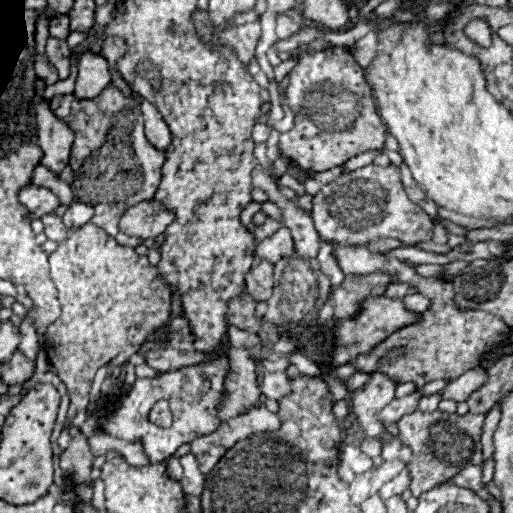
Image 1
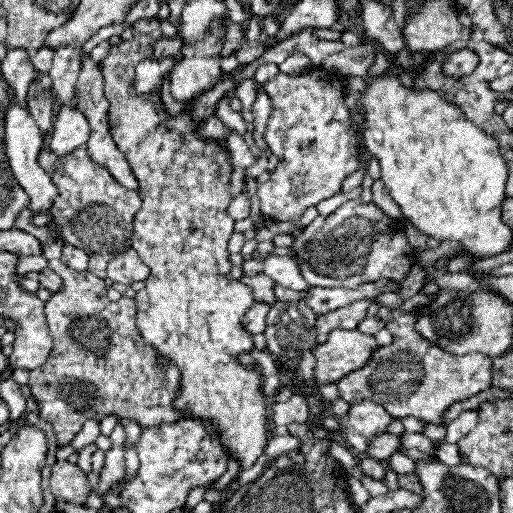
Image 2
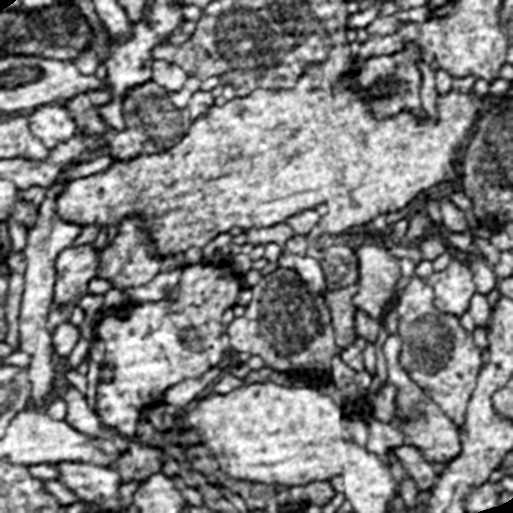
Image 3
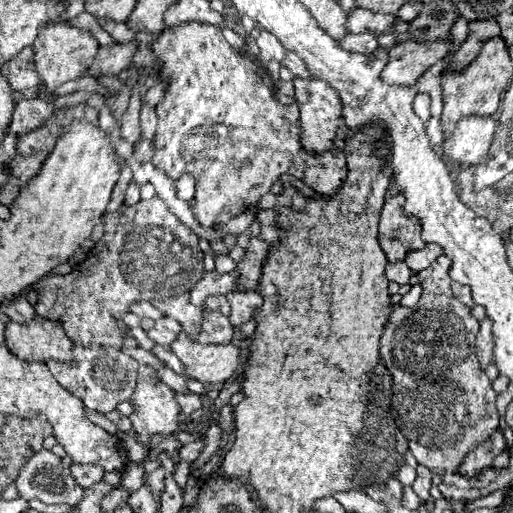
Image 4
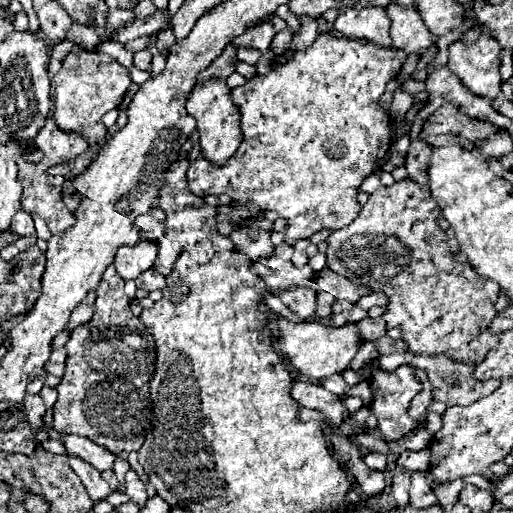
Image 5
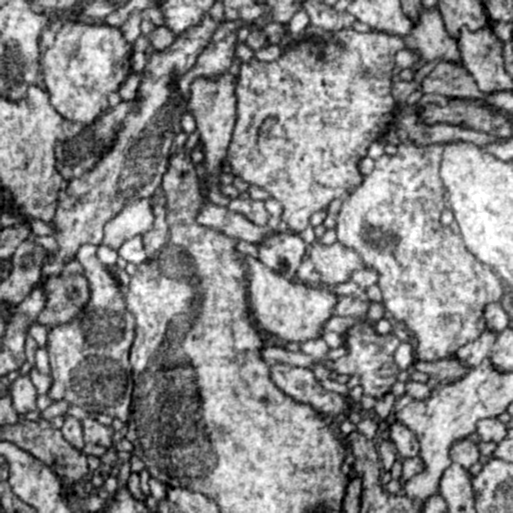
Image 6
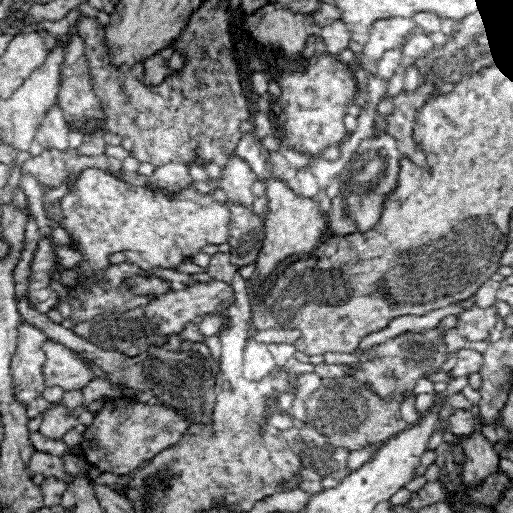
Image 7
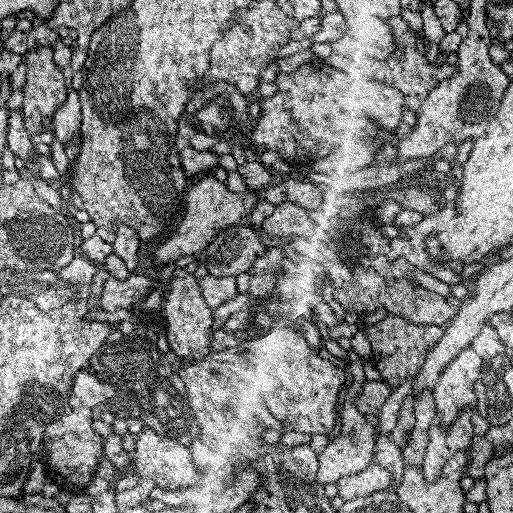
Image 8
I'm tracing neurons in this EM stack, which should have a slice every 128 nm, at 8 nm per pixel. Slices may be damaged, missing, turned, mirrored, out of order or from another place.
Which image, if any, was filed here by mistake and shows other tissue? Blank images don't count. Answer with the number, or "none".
none

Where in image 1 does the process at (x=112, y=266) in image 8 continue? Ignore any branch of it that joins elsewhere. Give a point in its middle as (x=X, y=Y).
(x=150, y=219)

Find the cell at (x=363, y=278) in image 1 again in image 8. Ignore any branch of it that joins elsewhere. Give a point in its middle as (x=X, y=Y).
(x=288, y=219)

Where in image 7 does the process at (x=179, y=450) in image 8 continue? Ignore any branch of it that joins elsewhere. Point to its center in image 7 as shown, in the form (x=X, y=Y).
(x=62, y=367)

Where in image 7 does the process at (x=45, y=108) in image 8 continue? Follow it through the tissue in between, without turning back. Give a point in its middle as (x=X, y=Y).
(x=477, y=322)

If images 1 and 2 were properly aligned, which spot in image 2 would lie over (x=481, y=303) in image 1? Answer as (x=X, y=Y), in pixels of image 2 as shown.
(x=461, y=339)

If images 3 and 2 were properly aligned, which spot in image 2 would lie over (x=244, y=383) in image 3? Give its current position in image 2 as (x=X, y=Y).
(x=383, y=173)

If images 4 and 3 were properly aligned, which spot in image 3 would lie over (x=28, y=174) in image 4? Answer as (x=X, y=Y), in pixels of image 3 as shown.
(x=281, y=480)

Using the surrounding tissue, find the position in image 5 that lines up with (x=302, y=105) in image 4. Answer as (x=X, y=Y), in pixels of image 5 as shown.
(x=233, y=97)

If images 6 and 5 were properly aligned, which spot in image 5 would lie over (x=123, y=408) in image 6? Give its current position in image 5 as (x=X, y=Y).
(x=136, y=432)

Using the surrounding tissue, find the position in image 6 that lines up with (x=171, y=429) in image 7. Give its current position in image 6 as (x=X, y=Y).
(x=82, y=113)

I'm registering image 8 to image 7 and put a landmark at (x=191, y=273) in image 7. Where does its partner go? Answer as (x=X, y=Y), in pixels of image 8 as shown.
(x=227, y=311)

